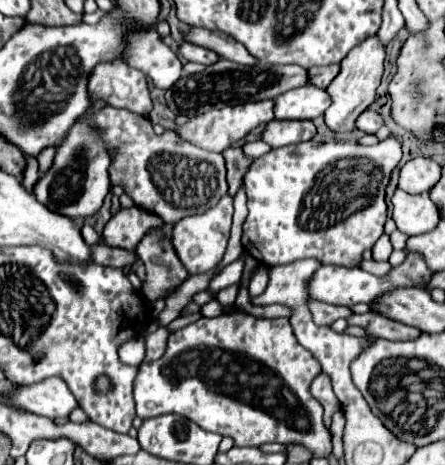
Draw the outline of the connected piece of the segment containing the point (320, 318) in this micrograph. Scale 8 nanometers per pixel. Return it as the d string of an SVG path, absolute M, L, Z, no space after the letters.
M310 300L308 308L310 308L312 318L318 326L332 326L332 322L336 322L338 318L346 319L346 316L352 314L348 308L330 306L330 304L322 304L322 302L316 302L316 300Z

